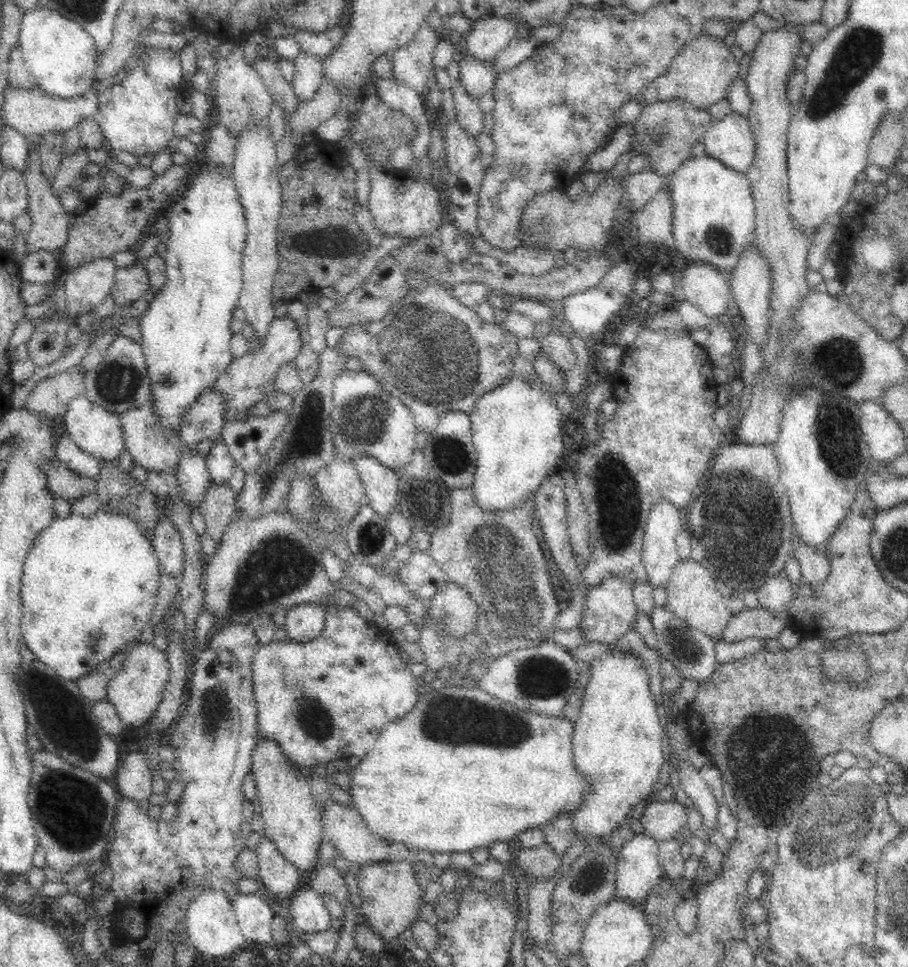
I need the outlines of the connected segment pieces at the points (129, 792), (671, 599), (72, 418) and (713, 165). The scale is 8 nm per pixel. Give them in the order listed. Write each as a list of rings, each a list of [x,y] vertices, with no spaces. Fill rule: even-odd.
[[[138,751],[129,753],[114,776],[120,797],[140,804],[152,796],[151,767],[145,756]]]
[[[686,560],[678,562],[670,584],[666,586],[666,607],[690,628],[701,630],[708,638],[715,640],[734,617],[731,603],[726,593],[719,593],[714,587],[714,575],[702,563]]]
[[[80,395],[70,404],[66,415],[64,415],[64,420],[69,437],[76,443],[76,446],[82,452],[97,458],[98,463],[116,463],[122,456],[125,442],[121,420],[118,415],[94,405],[84,395]]]
[[[706,154],[686,159],[674,174],[666,176],[665,179],[670,183],[670,193],[674,199],[670,241],[674,242],[676,250],[694,262],[708,263],[723,274],[730,274],[740,264],[738,260],[746,250],[750,250],[755,239],[756,205],[747,173],[738,173]]]

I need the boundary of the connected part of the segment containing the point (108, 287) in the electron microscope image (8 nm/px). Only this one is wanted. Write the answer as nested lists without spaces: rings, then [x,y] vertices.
[[[100,258],[80,268],[63,271],[60,280],[65,286],[67,303],[64,314],[75,318],[100,306],[111,296],[116,271],[111,258]]]

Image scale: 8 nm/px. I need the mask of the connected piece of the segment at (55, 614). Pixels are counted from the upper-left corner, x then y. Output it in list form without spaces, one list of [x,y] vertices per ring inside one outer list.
[[[98,508],[98,512],[94,514],[94,518],[82,518],[76,514],[67,515],[66,518],[54,518],[54,522],[50,524],[50,528],[42,530],[40,538],[34,542],[32,550],[26,562],[24,562],[22,576],[22,619],[21,619],[21,635],[23,644],[34,654],[35,660],[48,666],[58,674],[60,678],[67,681],[77,682],[80,678],[90,674],[98,665],[108,660],[117,650],[122,647],[133,648],[138,644],[139,634],[146,628],[152,626],[150,618],[156,606],[156,593],[158,592],[159,581],[159,564],[155,555],[155,550],[142,534],[139,523],[139,517],[134,518],[128,514],[120,512],[109,512]]]

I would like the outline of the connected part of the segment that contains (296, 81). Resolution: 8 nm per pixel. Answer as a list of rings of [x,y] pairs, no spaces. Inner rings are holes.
[[[302,52],[294,60],[296,65],[296,74],[291,80],[294,96],[296,97],[298,107],[308,102],[323,81],[323,70],[320,59],[316,59],[307,52]]]

